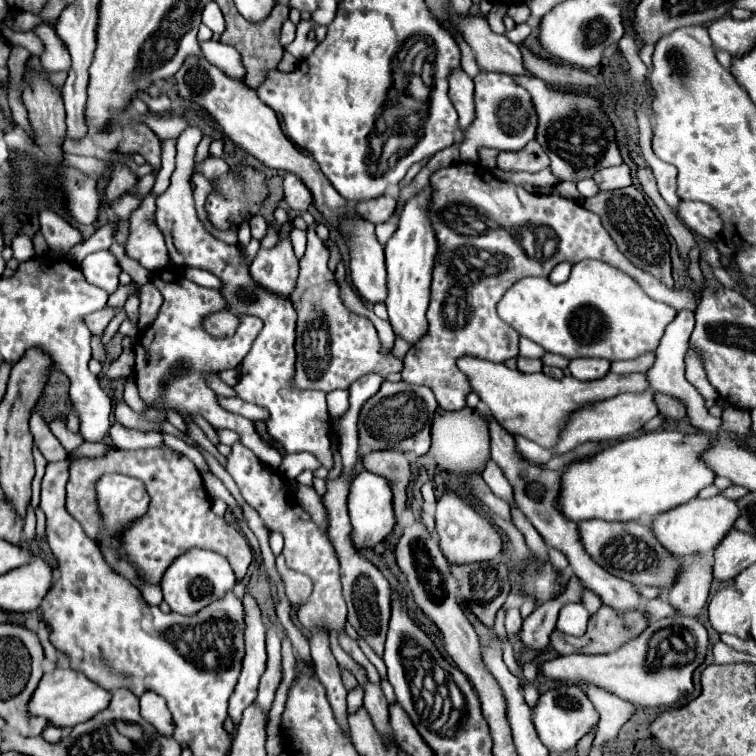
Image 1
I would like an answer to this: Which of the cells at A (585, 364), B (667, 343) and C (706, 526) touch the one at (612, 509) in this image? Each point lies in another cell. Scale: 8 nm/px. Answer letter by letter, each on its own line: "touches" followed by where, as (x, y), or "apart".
A: apart
B: touches (704, 433)
C: touches (674, 507)

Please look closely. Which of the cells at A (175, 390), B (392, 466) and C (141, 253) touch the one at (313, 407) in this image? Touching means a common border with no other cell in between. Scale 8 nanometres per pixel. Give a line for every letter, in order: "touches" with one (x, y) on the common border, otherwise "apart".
A: touches (257, 334)
B: apart
C: touches (159, 229)

